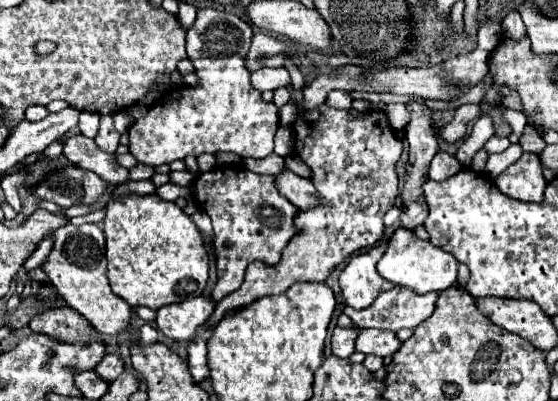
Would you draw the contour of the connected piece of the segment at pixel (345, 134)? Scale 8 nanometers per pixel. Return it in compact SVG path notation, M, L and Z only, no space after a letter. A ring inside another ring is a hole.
M324 104L318 106L318 110L300 112L292 128L296 132L296 152L310 166L312 184L326 204L298 214L296 226L300 232L282 252L282 262L278 266L252 262L242 286L218 302L214 314L206 320L204 330L188 344L186 364L196 384L202 384L210 376L206 344L212 330L226 314L250 306L256 298L282 294L294 282L322 282L352 252L370 248L384 236L382 218L394 206L398 196L394 168L402 154L402 142L390 128L386 114L364 112L362 120L352 120L348 110L336 110Z

